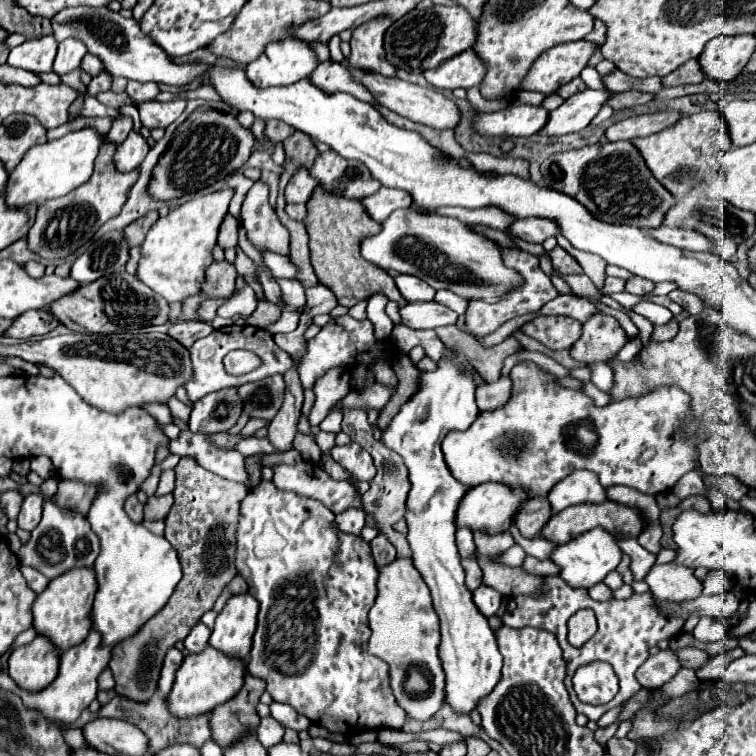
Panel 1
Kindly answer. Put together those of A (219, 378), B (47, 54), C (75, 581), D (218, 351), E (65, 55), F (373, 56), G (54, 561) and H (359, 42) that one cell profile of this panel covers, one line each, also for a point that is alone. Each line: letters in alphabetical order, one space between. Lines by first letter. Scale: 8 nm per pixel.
A D
B
C
E
F H
G

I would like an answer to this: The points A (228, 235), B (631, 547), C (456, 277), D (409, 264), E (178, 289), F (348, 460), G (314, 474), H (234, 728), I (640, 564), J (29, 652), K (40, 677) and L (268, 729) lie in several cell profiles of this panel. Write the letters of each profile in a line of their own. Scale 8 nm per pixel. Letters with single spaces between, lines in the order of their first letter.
A
B I
C D
E
F
G
H
J K
L

